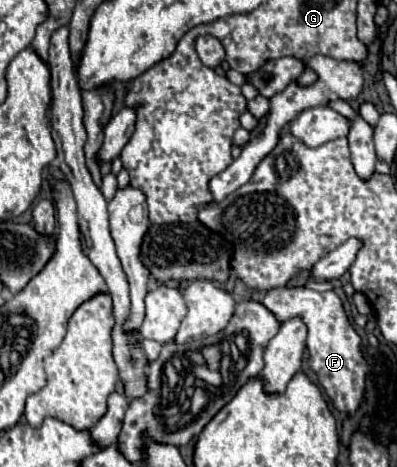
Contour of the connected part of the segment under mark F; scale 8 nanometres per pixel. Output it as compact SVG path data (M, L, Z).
M283 287L269 289L261 303L275 315L279 323L299 317L307 325L307 351L309 369L317 375L319 385L325 389L327 397L333 401L333 407L341 413L355 413L361 405L365 391L367 361L361 351L361 337L353 329L341 299L333 291L313 291L309 287Z

